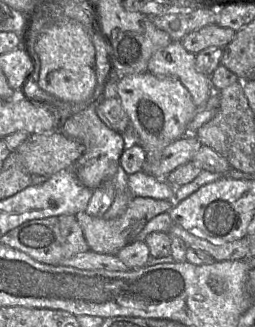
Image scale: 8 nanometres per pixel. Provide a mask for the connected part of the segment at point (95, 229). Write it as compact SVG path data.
M134 196L126 211L115 219L106 220L103 217L94 217L82 211L76 214L79 225L90 250L102 254L117 254L118 251L136 239L147 223L155 216L168 212L173 208L175 201L157 200L150 197Z

